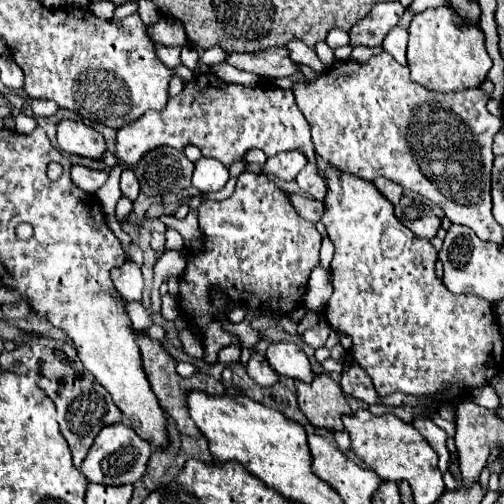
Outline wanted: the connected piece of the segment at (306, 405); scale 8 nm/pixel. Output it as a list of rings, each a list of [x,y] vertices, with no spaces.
[[[318,375],[312,383],[296,381],[298,405],[310,425],[326,431],[342,431],[342,415],[350,415],[350,405],[344,399],[340,385],[328,375]]]

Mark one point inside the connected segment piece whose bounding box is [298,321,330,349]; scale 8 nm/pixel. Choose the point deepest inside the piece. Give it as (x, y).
(316, 337)

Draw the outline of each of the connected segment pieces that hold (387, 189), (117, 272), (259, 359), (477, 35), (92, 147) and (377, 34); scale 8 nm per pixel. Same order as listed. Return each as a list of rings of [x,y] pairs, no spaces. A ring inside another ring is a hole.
[[[374,179],[372,183],[376,185],[376,189],[378,189],[390,203],[396,205],[396,203],[400,201],[400,197],[402,197],[402,187],[400,187],[400,185],[392,183],[390,179]]]
[[[126,259],[122,267],[112,269],[112,283],[124,301],[140,301],[144,281],[140,267],[132,259]]]
[[[254,353],[254,355],[250,357],[250,361],[248,361],[248,365],[246,365],[246,371],[248,371],[248,375],[250,375],[258,385],[262,385],[262,387],[272,387],[272,385],[278,383],[276,371],[274,371],[274,369],[270,367],[270,363],[268,363],[262,355],[258,355],[258,353]]]
[[[436,7],[416,13],[410,23],[408,37],[408,69],[410,79],[430,91],[462,91],[480,87],[486,79],[492,59],[484,47],[484,33],[480,27],[464,25],[450,7]]]
[[[64,119],[64,127],[58,127],[58,145],[64,153],[98,161],[106,153],[106,139],[96,129],[70,119]]]
[[[376,3],[376,7],[372,7],[372,11],[364,19],[356,21],[356,25],[350,29],[350,45],[382,45],[386,33],[398,25],[402,13],[402,3]]]

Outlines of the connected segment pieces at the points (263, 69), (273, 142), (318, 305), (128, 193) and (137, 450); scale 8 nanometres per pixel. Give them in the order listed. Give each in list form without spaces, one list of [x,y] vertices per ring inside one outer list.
[[[274,47],[272,51],[262,51],[256,55],[230,53],[228,63],[260,77],[290,77],[300,71],[300,65],[290,59],[288,47]]]
[[[208,73],[194,75],[184,85],[182,93],[168,99],[164,111],[148,111],[148,115],[142,115],[136,123],[124,125],[118,131],[116,145],[118,159],[126,161],[128,165],[136,165],[148,151],[164,145],[176,149],[196,145],[204,157],[214,157],[226,167],[230,167],[234,161],[240,161],[250,149],[262,149],[266,157],[298,149],[306,155],[308,165],[296,177],[297,184],[304,193],[312,195],[312,199],[318,201],[324,199],[328,191],[326,181],[316,167],[316,151],[312,147],[308,121],[296,107],[292,91],[266,83],[258,83],[256,87],[244,87],[224,83],[222,79]]]
[[[320,265],[312,271],[310,281],[308,281],[308,291],[304,295],[304,305],[306,309],[322,311],[332,295],[332,277],[330,271],[322,269]]]
[[[132,169],[122,171],[122,177],[120,177],[120,191],[122,191],[122,197],[128,197],[130,201],[136,201],[138,193],[140,193],[140,187],[138,187],[138,179],[136,179],[136,175],[134,175]]]
[[[114,423],[106,425],[94,445],[90,447],[80,471],[86,475],[90,483],[102,483],[102,485],[126,485],[126,483],[136,483],[146,475],[146,465],[152,455],[152,447],[148,441],[140,439],[132,427],[124,423]]]

